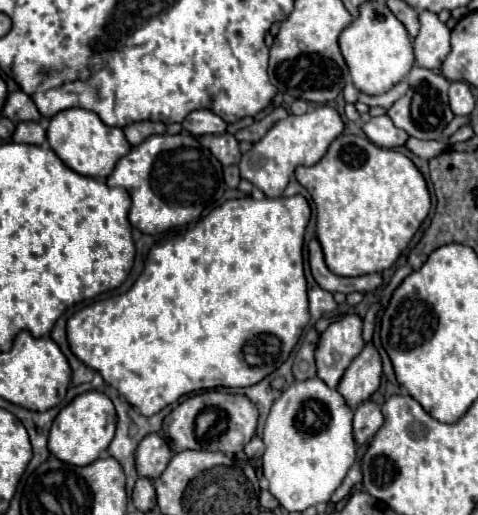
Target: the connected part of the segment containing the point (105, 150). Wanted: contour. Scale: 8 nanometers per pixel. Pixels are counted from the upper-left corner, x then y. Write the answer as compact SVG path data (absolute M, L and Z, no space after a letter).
M68 108L58 112L56 116L50 118L48 122L48 144L52 150L56 150L58 158L62 158L62 162L76 170L82 176L90 176L90 178L100 178L106 180L110 176L110 172L114 170L116 162L128 154L128 150L132 148L122 132L122 128L112 128L106 126L96 112L84 110L84 108Z

